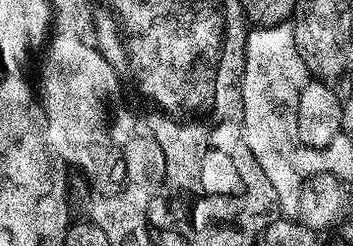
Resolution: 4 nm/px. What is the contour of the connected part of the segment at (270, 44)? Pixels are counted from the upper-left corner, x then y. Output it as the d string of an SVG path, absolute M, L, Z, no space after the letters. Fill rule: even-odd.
M291 21L283 22L277 26L261 26L249 29L246 48L244 49L244 75L240 81L240 87L242 88L242 112L244 113L244 139L254 156L254 160L258 160L258 165L262 168L262 172L266 172L266 180L270 180L270 185L274 187L274 196L276 197L279 213L288 220L296 218L296 213L298 212L298 192L300 191L301 184L304 183L300 178L300 146L296 146L296 142L298 140L298 96L302 96L302 88L305 81L304 61L302 56L298 56L298 48L294 40Z

